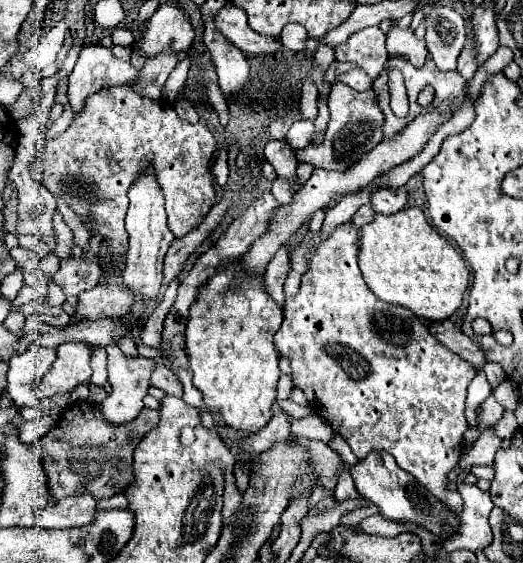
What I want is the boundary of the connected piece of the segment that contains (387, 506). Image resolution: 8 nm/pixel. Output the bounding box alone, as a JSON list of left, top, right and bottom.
[351,450,459,538]

